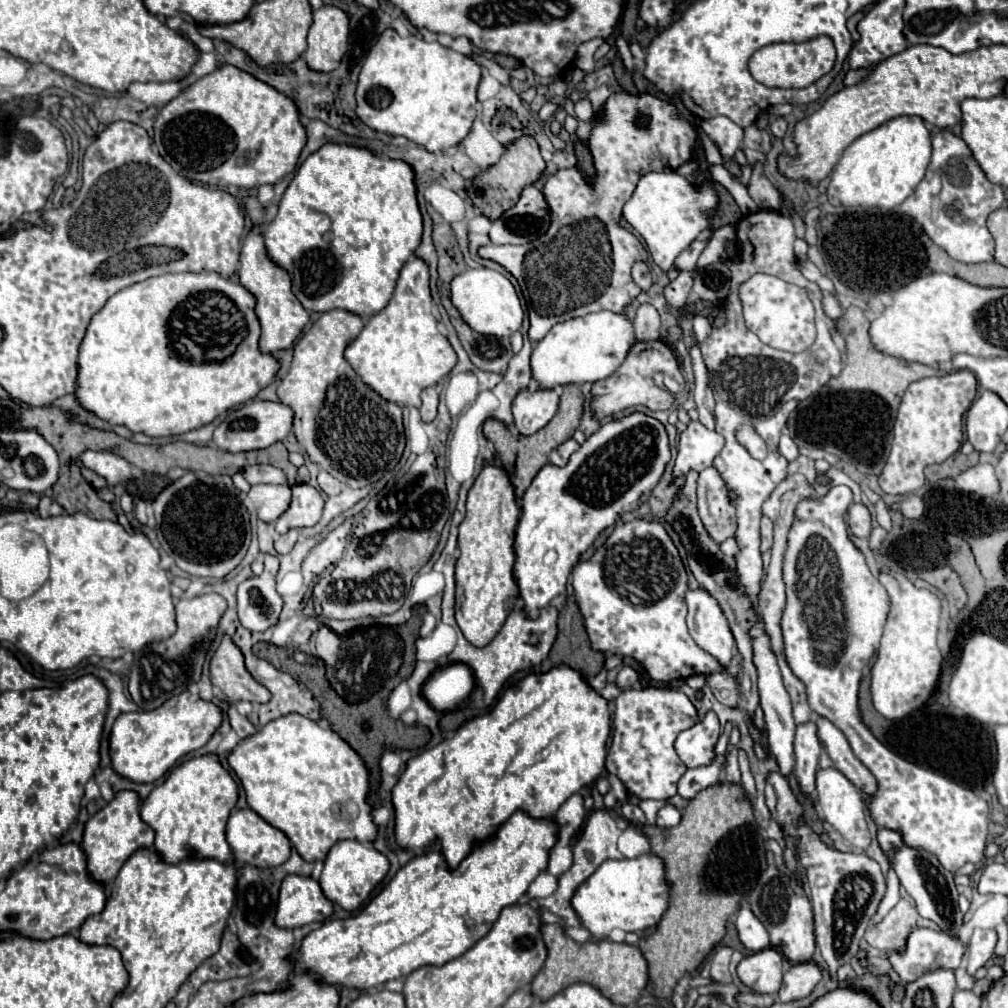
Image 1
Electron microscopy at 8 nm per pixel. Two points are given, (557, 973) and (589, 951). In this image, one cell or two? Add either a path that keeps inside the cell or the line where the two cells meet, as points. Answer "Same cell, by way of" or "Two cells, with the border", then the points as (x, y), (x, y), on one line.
Same cell, by way of (577, 964)

